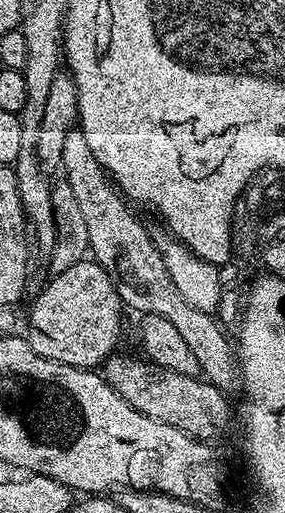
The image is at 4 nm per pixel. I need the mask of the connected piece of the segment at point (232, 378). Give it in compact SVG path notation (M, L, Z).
M80 128L70 130L68 140L64 140L61 173L66 174L66 182L70 185L70 194L74 197L75 204L78 205L78 214L82 217L82 226L86 229L86 238L90 241L92 252L90 254L95 262L98 262L107 270L107 274L115 282L123 307L127 311L138 310L139 315L160 315L171 321L179 329L180 336L186 341L188 348L195 353L201 375L227 396L234 396L237 391L239 393L243 389L244 383L241 378L241 371L238 369L233 343L231 339L229 342L224 334L223 325L214 314L192 308L192 304L188 304L184 300L184 296L180 296L180 292L176 292L176 284L172 284L172 276L168 276L168 268L164 268L164 256L158 251L155 235L150 235L146 231L145 224L129 210L131 207L128 205L127 199L114 185L110 175L103 170L100 160L92 152L92 148L88 148L88 140L84 140L84 132Z

